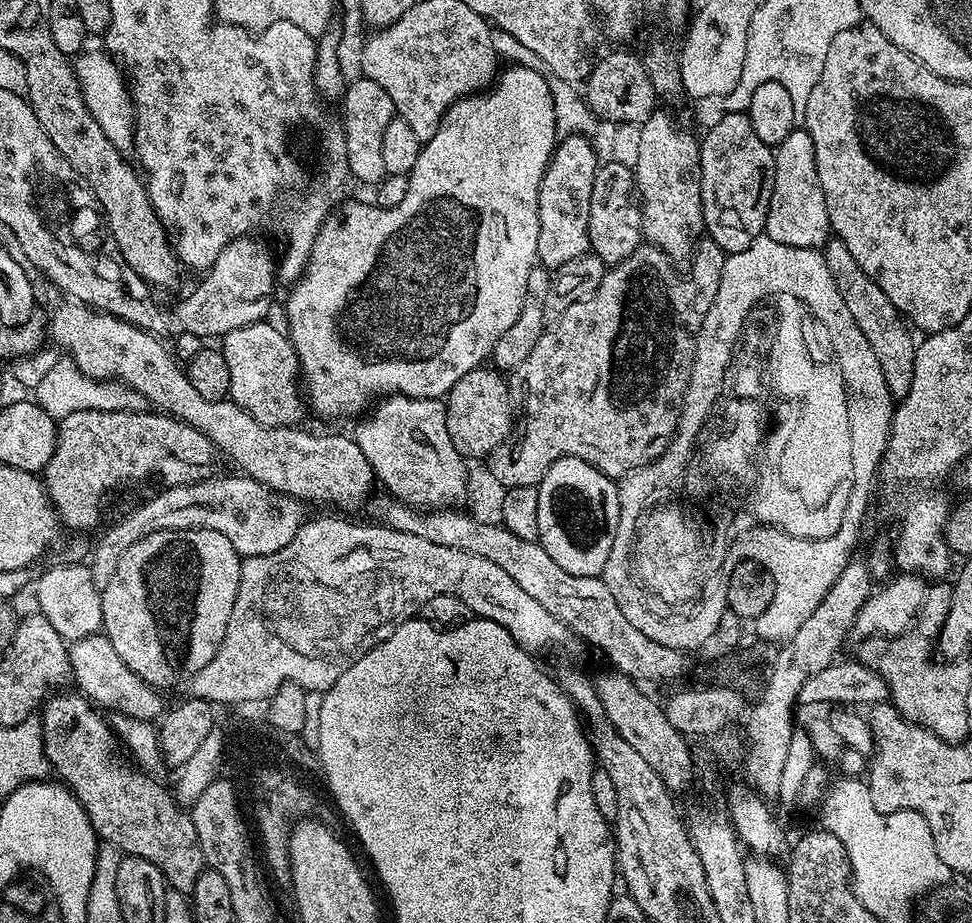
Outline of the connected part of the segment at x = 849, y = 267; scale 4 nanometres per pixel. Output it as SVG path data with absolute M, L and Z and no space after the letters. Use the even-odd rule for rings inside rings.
M835 238L829 239L822 251L826 266L830 270L830 278L834 278L838 286L838 294L842 294L842 302L846 302L846 310L854 314L854 322L858 322L858 330L866 334L866 340L870 342L878 358L878 364L882 366L889 395L892 396L893 401L903 400L910 390L910 382L914 382L914 358L917 345L917 341L912 340L913 333L905 317L901 316L894 302L890 302L886 294L882 294L882 286L878 286L878 282L874 282L874 278L870 278L870 274L866 274L866 270L862 270L858 262L854 262L854 254L850 254L846 242Z

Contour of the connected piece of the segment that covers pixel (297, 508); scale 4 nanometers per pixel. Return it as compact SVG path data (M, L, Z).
M213 475L207 480L199 480L197 484L174 484L165 487L164 492L157 494L153 500L132 508L117 524L108 528L108 533L94 544L96 561L90 564L93 580L99 589L104 589L114 578L114 570L118 570L118 562L122 562L122 554L126 550L137 547L144 537L152 532L177 532L187 528L205 528L218 530L230 538L230 546L241 558L274 554L282 550L298 534L306 519L305 505L268 488L261 480L250 476Z

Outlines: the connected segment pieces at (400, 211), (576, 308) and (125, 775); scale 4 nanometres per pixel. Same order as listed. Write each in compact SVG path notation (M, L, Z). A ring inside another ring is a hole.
M535 67L505 68L505 72L503 69L497 75L494 86L471 96L462 96L449 106L434 138L423 141L418 162L414 162L414 170L407 175L410 190L406 190L406 198L402 198L398 206L377 208L372 202L348 202L343 205L344 213L341 216L329 216L320 227L308 265L299 280L291 285L286 335L292 341L300 363L302 388L306 393L307 403L311 411L313 408L322 419L340 420L343 416L356 415L359 417L369 407L368 400L375 401L385 394L427 400L444 398L464 374L481 367L491 357L494 342L498 342L498 338L502 338L502 334L506 334L506 330L510 330L510 326L518 322L518 314L522 314L522 302L526 298L526 282L530 278L530 270L538 264L538 190L548 168L548 161L552 159L553 151L558 144L558 133L549 77Z
M701 239L691 257L692 269L689 270L688 276L679 276L676 273L677 265L668 259L667 254L652 244L641 243L640 248L634 250L634 254L630 254L630 258L626 258L621 264L611 265L605 271L602 286L598 286L598 290L594 290L590 298L582 302L574 302L570 310L566 310L557 320L551 321L545 327L542 338L538 338L534 350L530 350L526 362L522 362L522 366L514 369L517 386L524 388L524 440L518 441L517 444L505 442L491 452L491 455L487 457L486 466L493 472L494 477L498 478L507 489L514 486L539 485L540 479L546 474L549 466L558 462L558 458L563 456L582 458L602 474L613 478L623 478L635 468L645 468L647 464L653 464L666 451L676 434L680 411L690 382L690 370L694 366L696 357L696 333L699 332L706 318L706 310L710 310L714 302L714 294L718 292L718 282L722 278L722 266L725 259L726 253L713 240Z
M64 692L56 697L53 695L45 699L42 705L44 753L49 765L61 776L57 777L71 788L88 816L99 817L100 800L112 803L112 829L108 832L107 840L111 847L138 858L152 856L150 862L154 862L154 866L158 866L164 875L168 872L168 860L172 860L172 852L184 852L184 848L200 846L198 834L192 836L192 817L184 820L188 812L180 816L185 809L178 805L169 789L167 792L159 784L159 779L135 767L116 764L112 757L114 732L109 721L99 716L101 713L87 696L72 692Z

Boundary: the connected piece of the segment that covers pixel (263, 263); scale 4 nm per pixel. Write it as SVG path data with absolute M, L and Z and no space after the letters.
M247 235L230 241L212 267L207 269L205 276L208 277L177 308L172 309L163 308L158 301L148 297L149 285L134 274L126 262L116 264L116 260L112 260L112 296L100 292L93 308L161 338L175 338L185 332L203 338L222 338L230 330L259 324L267 317L264 315L272 304L272 291L278 285L278 264L274 256L272 260L271 250L262 241L252 239L256 238Z

